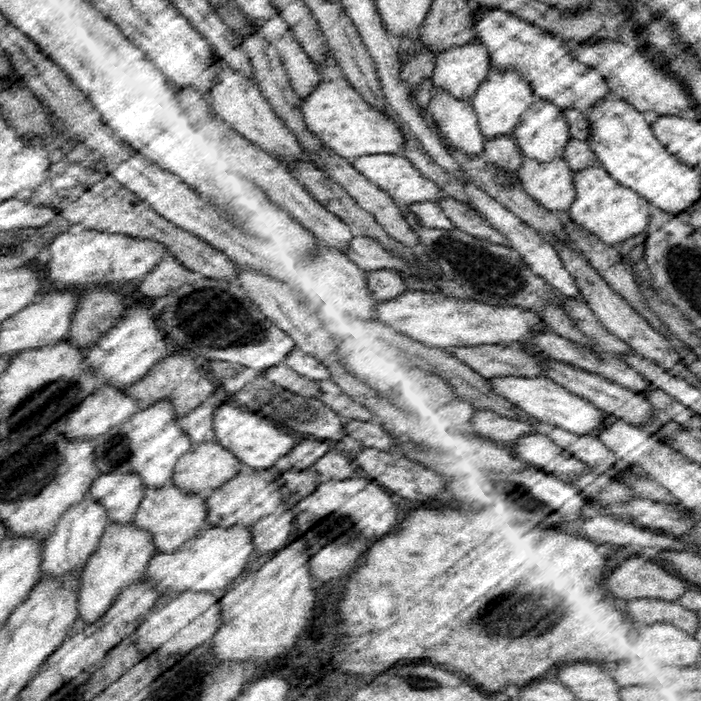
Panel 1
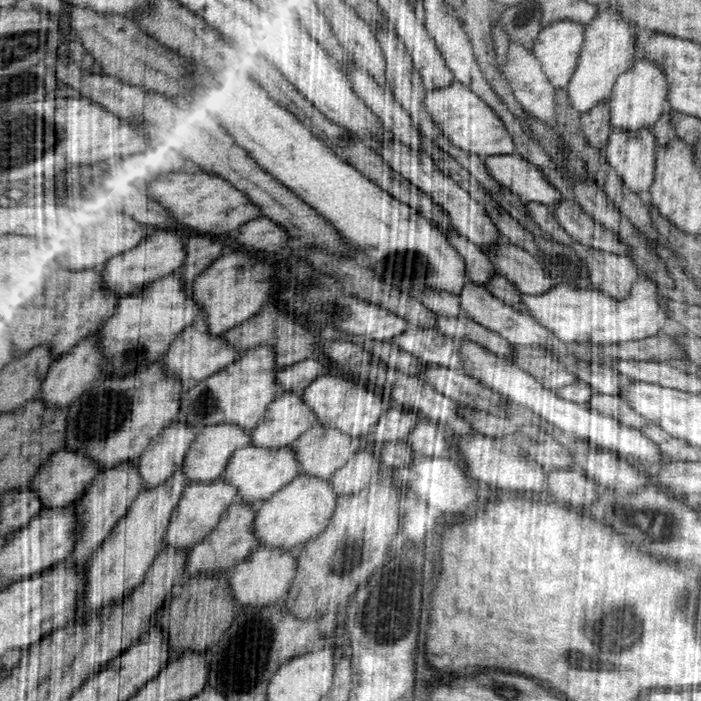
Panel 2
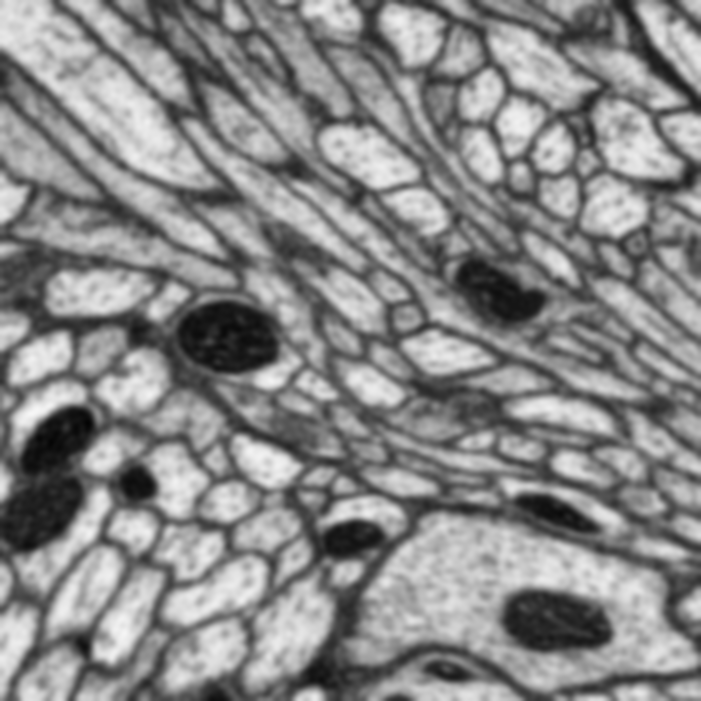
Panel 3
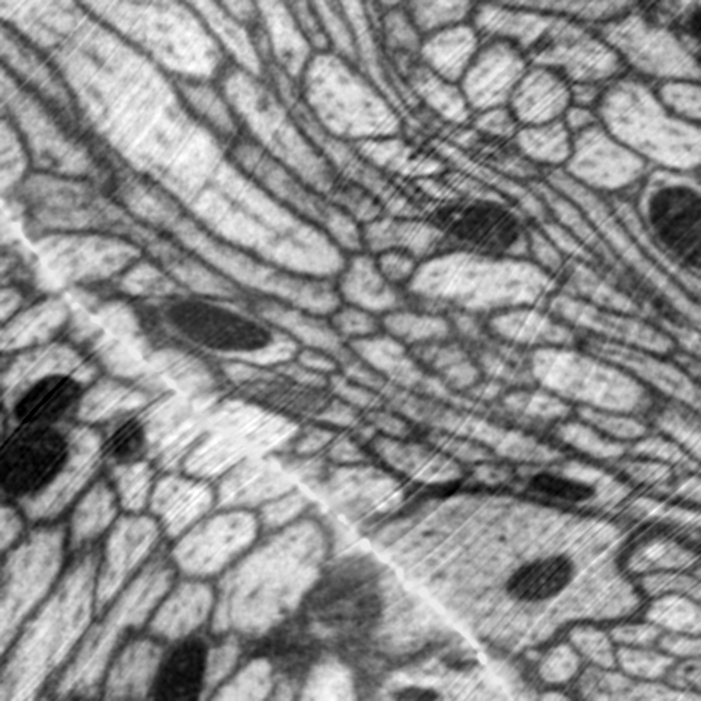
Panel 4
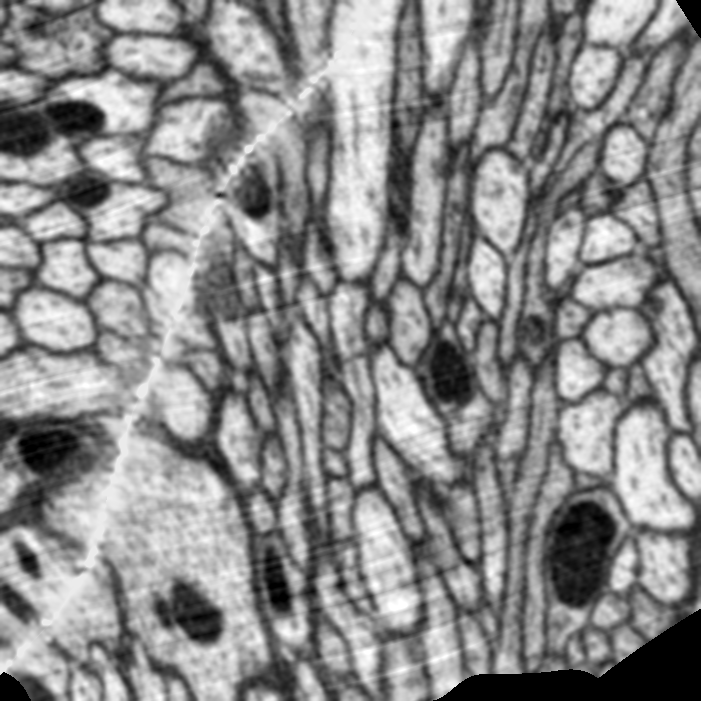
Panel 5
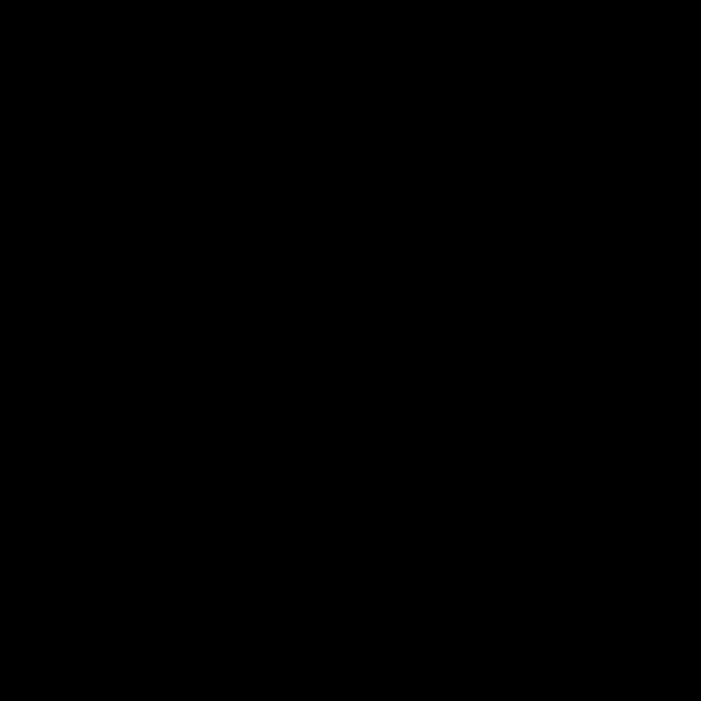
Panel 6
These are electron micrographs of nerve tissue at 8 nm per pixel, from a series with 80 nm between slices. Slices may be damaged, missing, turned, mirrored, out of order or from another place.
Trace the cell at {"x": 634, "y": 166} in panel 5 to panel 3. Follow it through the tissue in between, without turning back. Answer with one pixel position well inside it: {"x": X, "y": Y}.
{"x": 420, "y": 30}

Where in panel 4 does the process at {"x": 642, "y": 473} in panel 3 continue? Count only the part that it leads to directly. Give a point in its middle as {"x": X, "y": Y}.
{"x": 620, "y": 427}

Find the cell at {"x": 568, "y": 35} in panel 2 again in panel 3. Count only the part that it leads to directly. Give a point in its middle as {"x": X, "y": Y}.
{"x": 480, "y": 98}

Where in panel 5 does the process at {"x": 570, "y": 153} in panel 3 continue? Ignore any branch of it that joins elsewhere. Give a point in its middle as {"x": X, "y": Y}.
{"x": 620, "y": 338}

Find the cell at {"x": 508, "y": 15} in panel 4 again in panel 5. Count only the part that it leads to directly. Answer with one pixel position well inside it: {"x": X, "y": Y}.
{"x": 664, "y": 372}

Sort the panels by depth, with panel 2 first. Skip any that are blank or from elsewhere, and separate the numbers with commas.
2, 5, 4, 1, 3

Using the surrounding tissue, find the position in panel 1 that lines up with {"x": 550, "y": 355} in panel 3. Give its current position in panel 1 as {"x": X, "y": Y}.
{"x": 523, "y": 344}

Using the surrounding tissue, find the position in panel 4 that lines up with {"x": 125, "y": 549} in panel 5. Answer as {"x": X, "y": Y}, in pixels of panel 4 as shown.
{"x": 475, "y": 609}

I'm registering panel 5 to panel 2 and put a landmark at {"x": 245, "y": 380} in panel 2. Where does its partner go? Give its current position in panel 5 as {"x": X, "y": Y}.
{"x": 139, "y": 204}

